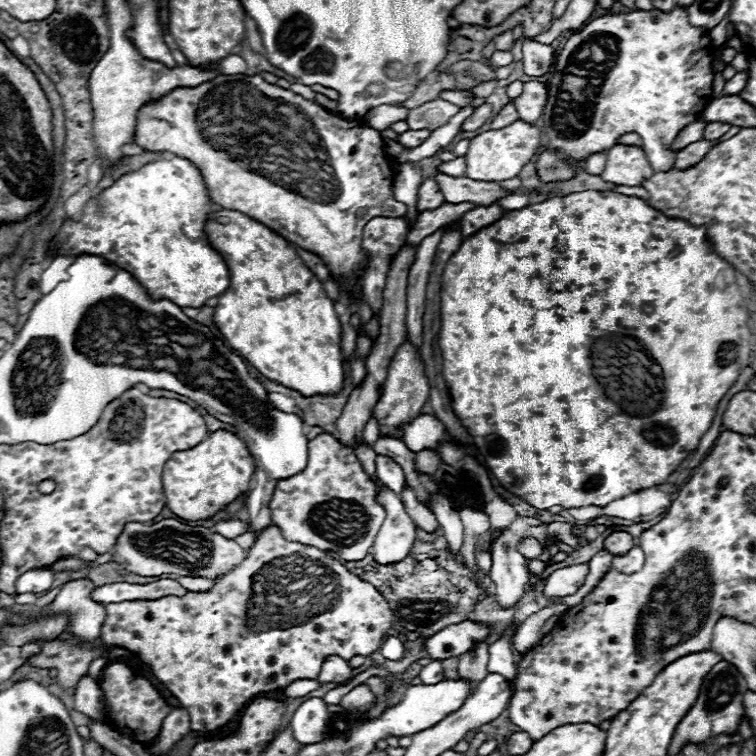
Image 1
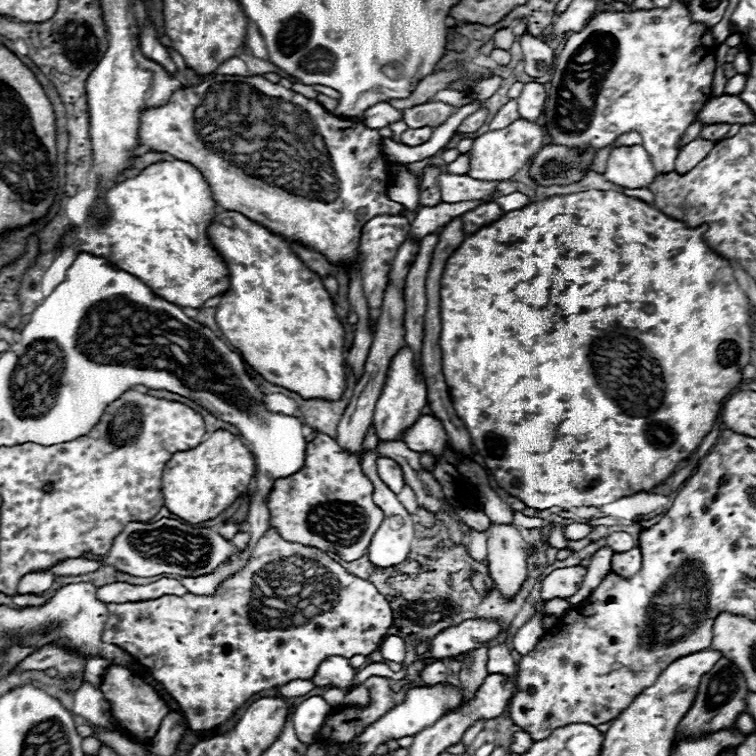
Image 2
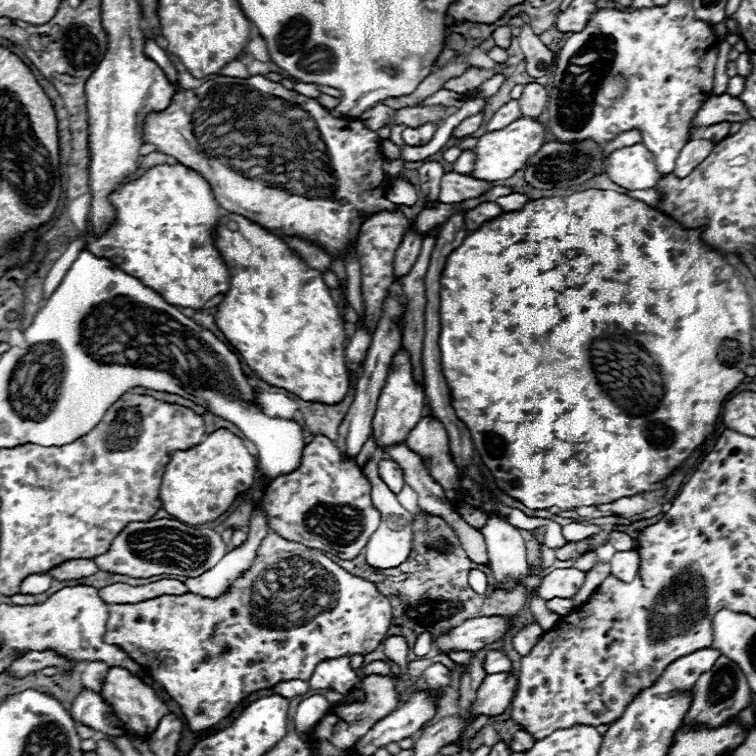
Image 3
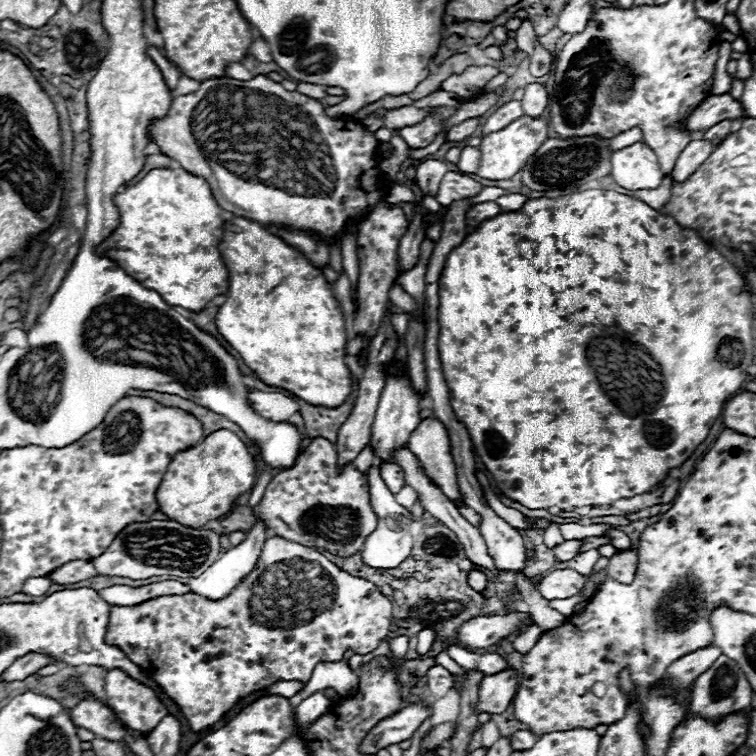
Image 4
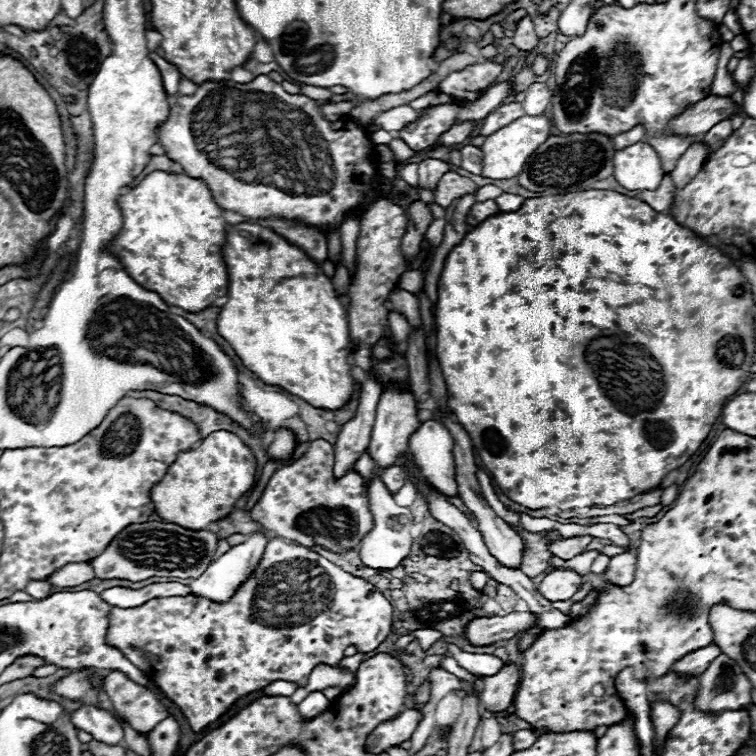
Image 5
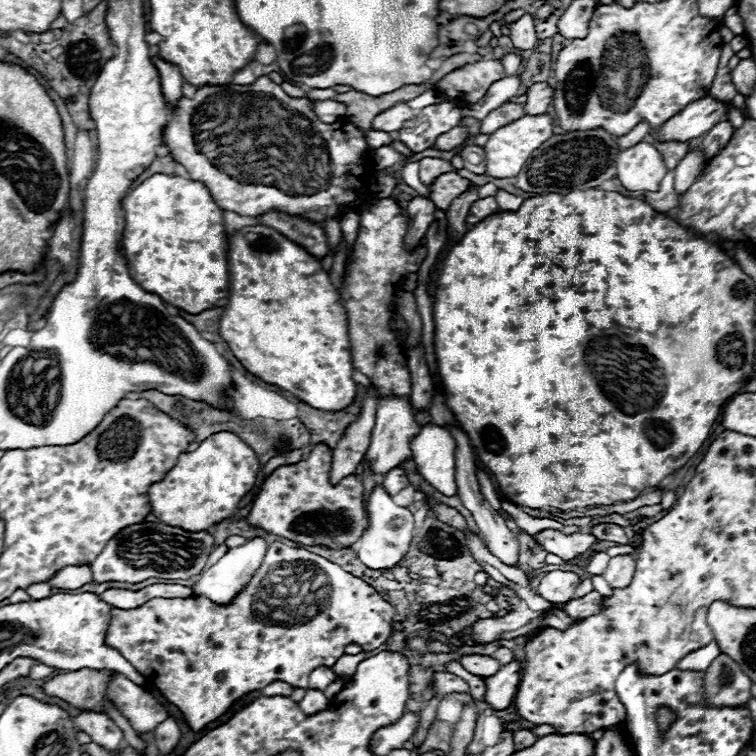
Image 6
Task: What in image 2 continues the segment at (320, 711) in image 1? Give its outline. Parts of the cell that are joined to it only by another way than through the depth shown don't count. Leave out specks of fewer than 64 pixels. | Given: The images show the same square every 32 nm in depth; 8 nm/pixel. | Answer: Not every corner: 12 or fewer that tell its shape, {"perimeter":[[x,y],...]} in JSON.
{"perimeter":[[322,696],[304,700],[292,726],[304,744],[318,742],[330,704]]}

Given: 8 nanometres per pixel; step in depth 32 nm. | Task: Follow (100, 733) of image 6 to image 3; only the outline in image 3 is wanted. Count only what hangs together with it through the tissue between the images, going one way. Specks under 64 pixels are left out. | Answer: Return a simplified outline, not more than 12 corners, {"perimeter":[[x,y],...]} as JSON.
{"perimeter":[[82,688],[70,714],[74,720],[108,736],[124,730],[104,698]]}

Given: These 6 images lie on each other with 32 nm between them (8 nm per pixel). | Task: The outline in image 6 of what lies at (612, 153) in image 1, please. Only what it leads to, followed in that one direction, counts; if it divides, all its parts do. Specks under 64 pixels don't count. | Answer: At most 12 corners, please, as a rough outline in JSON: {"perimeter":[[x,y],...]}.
{"perimeter":[[638,142],[616,154],[626,190],[656,192],[662,156]]}

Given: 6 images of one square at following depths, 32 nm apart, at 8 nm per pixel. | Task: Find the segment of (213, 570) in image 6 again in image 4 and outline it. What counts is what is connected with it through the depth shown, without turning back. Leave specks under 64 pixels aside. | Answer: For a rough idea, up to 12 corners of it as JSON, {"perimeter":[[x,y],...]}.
{"perimeter":[[256,520],[248,538],[228,550],[202,576],[190,592],[212,600],[254,568],[266,526]]}

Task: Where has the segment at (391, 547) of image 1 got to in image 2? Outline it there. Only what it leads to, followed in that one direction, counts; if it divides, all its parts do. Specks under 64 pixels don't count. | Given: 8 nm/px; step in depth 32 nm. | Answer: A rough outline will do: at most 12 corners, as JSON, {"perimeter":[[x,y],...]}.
{"perimeter":[[358,452],[384,520],[368,558],[388,568],[412,550],[414,520],[378,478],[376,454]]}

